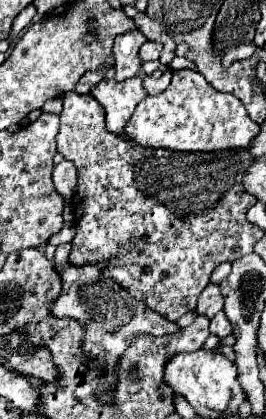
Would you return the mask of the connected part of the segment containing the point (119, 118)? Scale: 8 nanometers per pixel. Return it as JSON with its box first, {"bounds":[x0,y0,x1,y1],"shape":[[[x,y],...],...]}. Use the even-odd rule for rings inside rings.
{"bounds":[90,76,148,136],"shape":[[[138,76],[128,78],[128,82],[120,84],[116,84],[116,80],[102,80],[92,86],[90,94],[96,96],[96,100],[104,106],[106,128],[110,134],[116,136],[124,134],[136,106],[148,96],[142,86],[142,78]]]}

